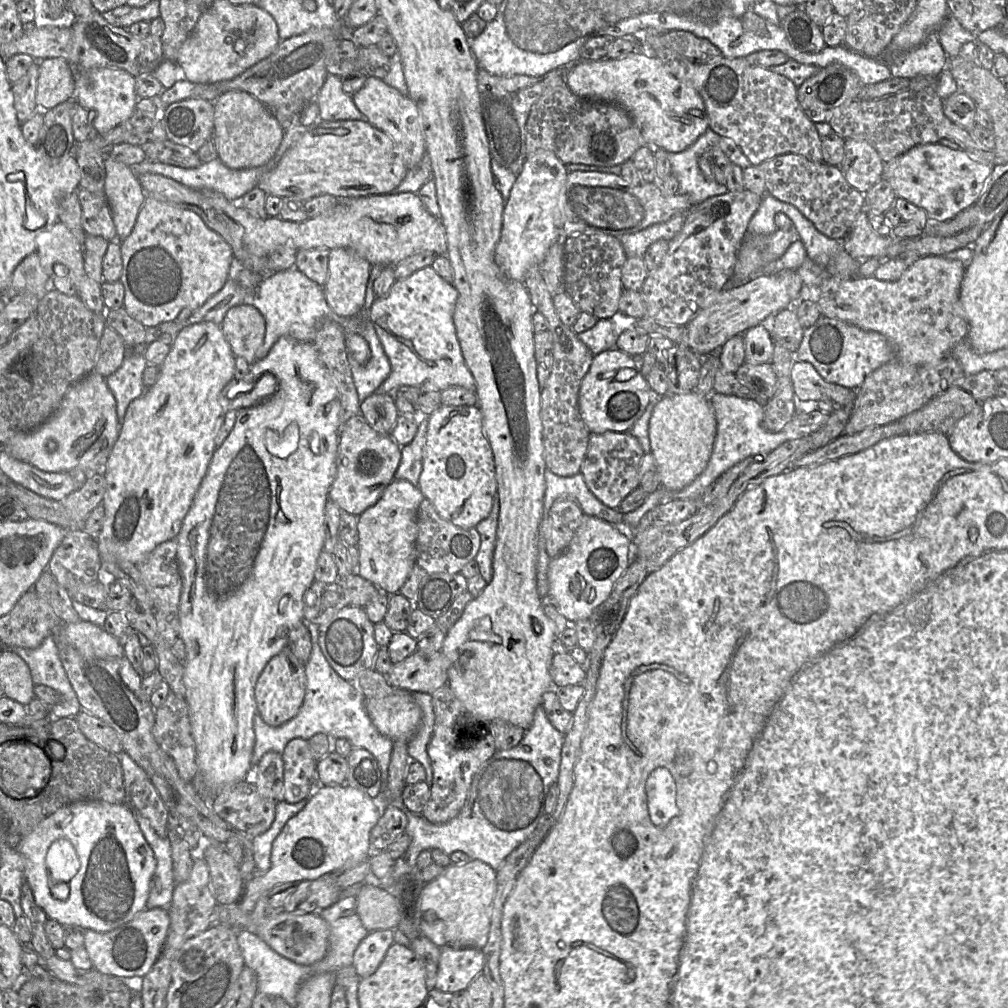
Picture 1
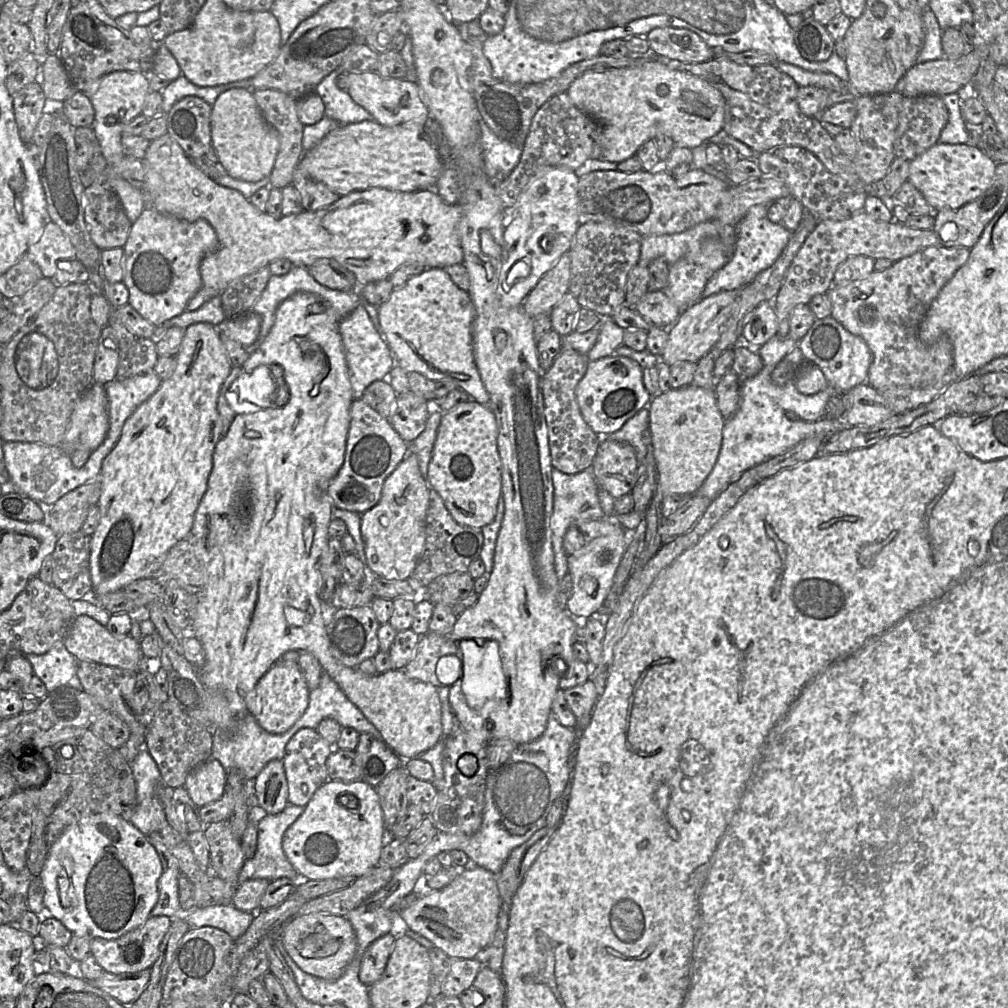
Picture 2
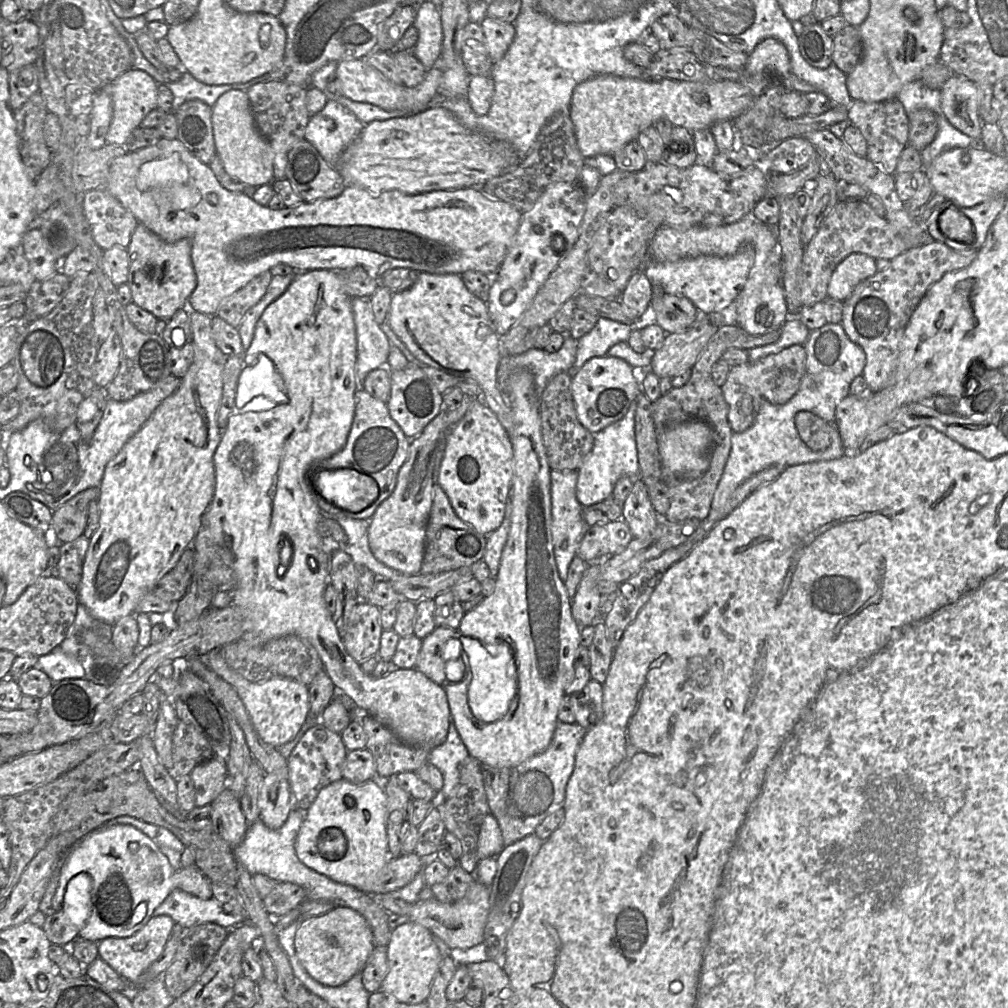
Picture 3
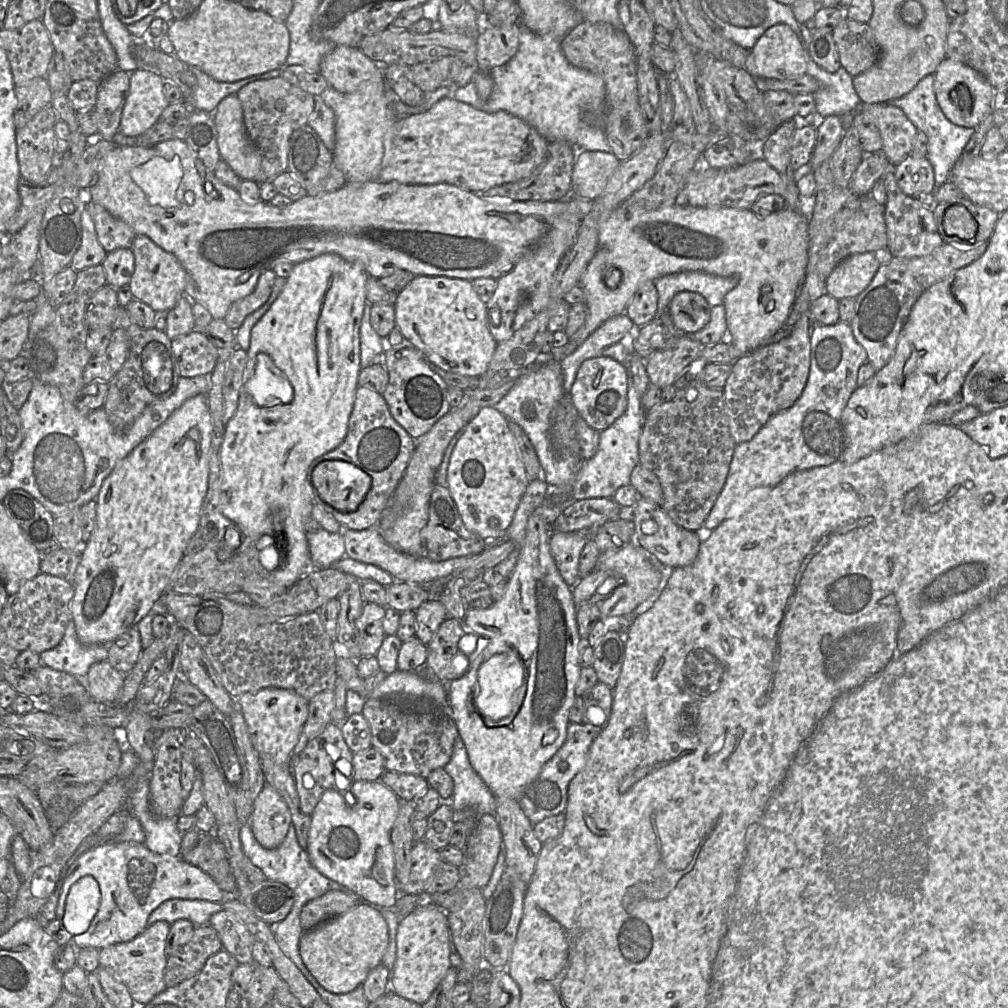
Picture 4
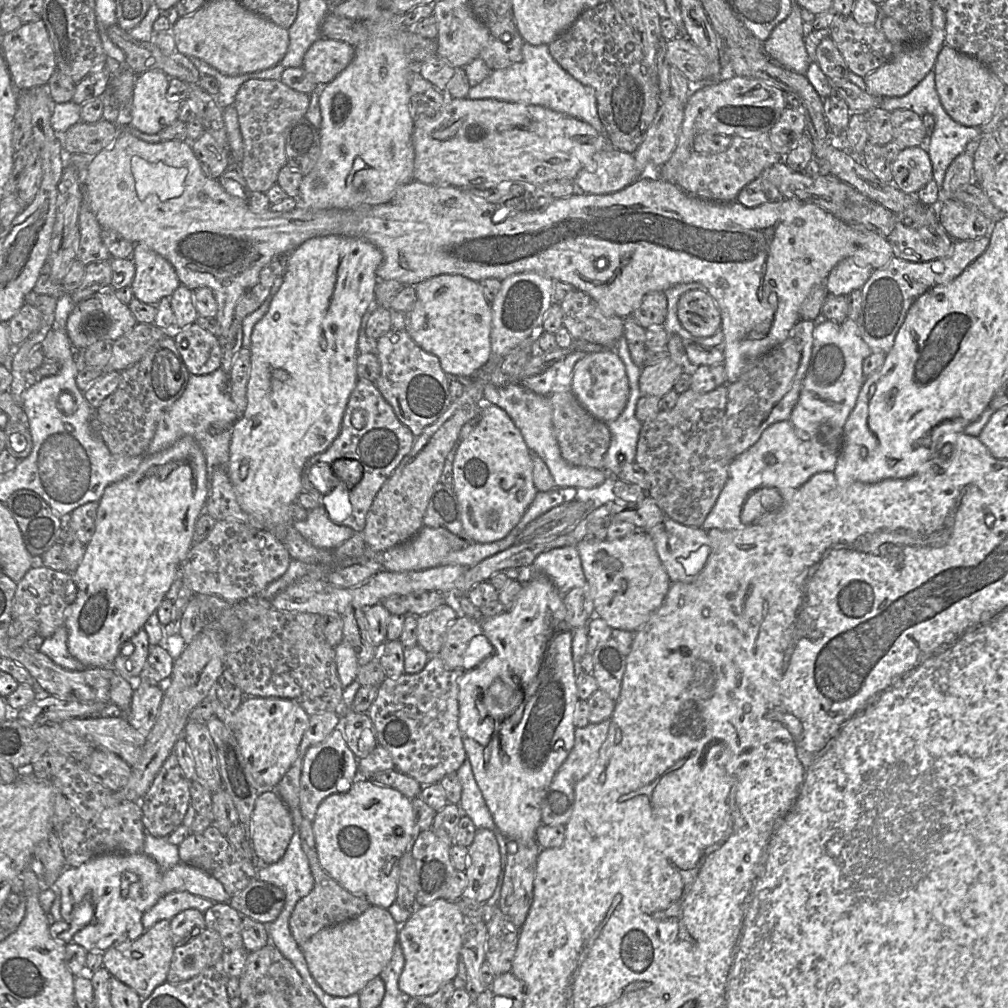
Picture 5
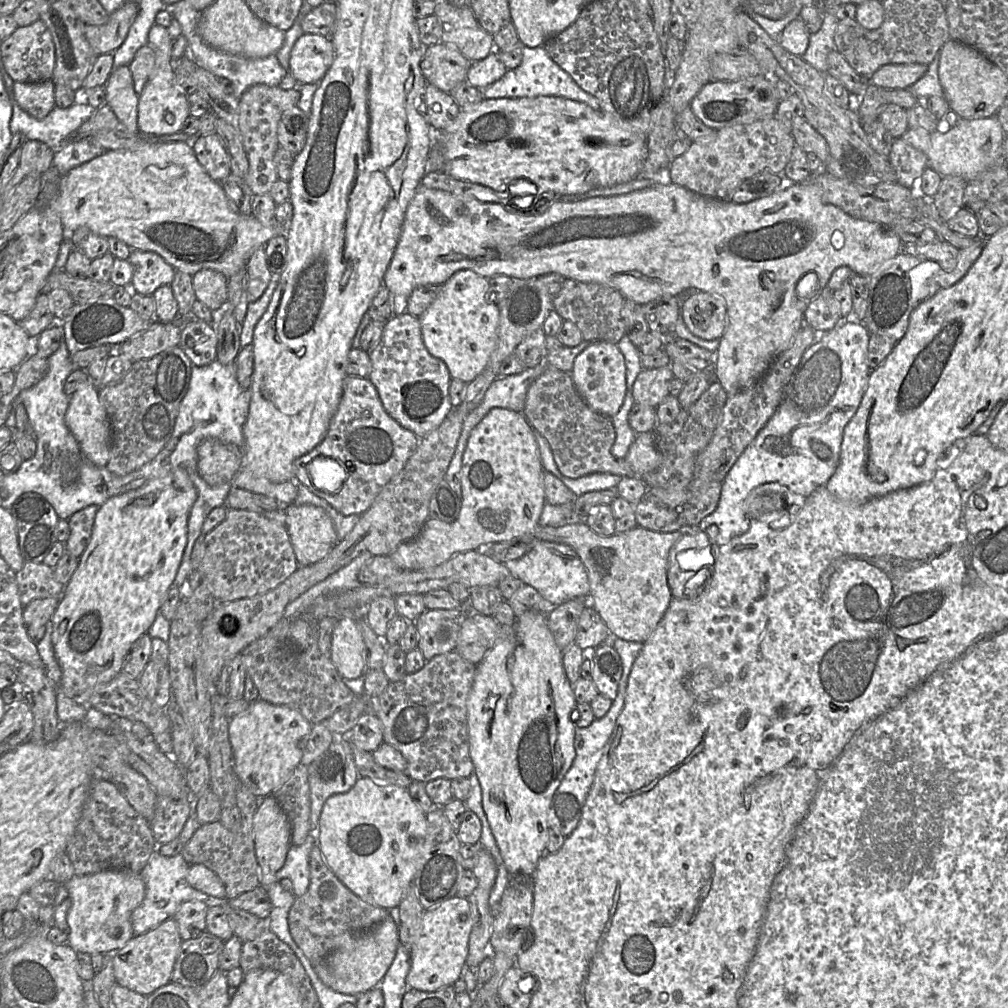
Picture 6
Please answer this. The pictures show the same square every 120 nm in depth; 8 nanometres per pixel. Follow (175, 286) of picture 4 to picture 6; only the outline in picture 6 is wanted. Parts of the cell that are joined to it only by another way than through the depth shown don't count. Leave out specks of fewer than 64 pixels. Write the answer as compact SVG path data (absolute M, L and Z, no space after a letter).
M131 249L128 261L132 266L133 293L153 295L156 289L173 281L176 270L153 251Z

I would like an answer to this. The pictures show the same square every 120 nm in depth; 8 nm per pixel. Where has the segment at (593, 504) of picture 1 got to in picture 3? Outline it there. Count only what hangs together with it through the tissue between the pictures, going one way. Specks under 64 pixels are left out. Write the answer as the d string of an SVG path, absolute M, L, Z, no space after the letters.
M551 470L551 533L554 547L554 556L558 574L563 583L568 578L568 569L572 559L577 556L576 551L585 534L591 526L583 519L583 506L576 497L578 470Z

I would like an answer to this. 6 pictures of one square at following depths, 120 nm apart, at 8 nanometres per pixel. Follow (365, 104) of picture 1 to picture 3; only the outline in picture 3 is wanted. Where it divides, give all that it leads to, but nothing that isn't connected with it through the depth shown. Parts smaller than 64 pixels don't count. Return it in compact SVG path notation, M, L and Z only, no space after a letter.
M355 59L338 62L335 79L340 82L340 93L352 101L373 104L385 110L400 110L410 115L431 106L432 99L438 94L442 70L435 66L432 67L427 70L424 80L419 85L409 88L386 79L364 59Z

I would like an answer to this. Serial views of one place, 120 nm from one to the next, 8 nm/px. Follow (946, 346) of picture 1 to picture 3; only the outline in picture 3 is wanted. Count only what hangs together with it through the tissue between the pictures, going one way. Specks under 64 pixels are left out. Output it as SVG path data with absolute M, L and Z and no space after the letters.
M930 239L928 243L893 258L886 269L861 281L850 297L843 301L841 325L849 339L866 354L863 377L872 392L878 392L892 383L904 330L928 289L944 274L969 266L977 257L977 252L955 250Z

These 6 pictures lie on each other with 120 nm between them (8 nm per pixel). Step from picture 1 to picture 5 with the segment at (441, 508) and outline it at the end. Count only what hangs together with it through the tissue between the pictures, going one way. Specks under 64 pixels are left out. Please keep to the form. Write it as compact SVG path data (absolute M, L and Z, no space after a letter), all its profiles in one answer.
M496 405L481 409L479 421L459 446L453 462L453 490L460 506L464 533L472 543L491 543L506 537L533 502L537 489L533 482L530 450L509 415Z

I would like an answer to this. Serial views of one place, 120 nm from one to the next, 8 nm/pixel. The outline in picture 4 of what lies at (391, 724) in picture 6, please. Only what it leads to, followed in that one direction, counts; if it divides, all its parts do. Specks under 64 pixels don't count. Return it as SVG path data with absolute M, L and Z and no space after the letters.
M367 698L361 714L370 725L372 747L383 756L386 771L410 773L426 778L432 770L443 768L449 762L459 733L452 717L451 706L450 714L438 711L412 711L409 706L411 705L404 705L402 702Z

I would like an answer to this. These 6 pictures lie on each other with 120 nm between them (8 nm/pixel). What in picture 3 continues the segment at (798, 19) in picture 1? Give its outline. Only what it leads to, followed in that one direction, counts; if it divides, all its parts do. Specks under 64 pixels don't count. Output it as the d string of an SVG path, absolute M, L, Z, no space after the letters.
M820 23L804 26L798 41L802 56L811 66L825 69L833 63L833 38Z

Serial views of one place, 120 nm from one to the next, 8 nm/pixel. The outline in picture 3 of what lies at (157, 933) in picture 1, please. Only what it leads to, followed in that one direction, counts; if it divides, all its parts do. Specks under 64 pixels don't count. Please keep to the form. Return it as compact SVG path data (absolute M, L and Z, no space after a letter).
M168 915L152 916L143 928L130 937L108 937L98 942L98 957L108 963L127 982L135 986L144 978L149 966L160 956L172 935L173 919Z

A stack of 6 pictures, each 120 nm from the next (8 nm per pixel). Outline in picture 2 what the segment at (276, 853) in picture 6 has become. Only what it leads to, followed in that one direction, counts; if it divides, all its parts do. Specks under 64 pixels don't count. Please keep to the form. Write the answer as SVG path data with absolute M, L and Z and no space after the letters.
M271 760L253 779L258 805L267 814L278 814L289 804L288 784L282 760Z

